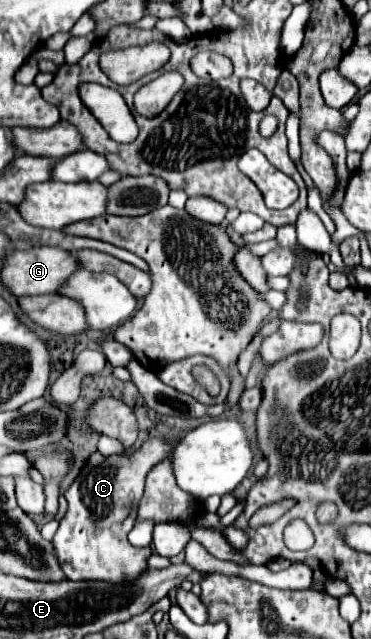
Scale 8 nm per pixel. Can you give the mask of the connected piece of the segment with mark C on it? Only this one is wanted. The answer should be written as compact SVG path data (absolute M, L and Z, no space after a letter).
M150 439L134 455L112 455L102 457L94 453L86 467L80 471L78 479L64 493L68 501L68 511L60 521L60 527L52 539L56 547L58 561L72 581L134 581L142 569L148 569L150 547L134 547L128 541L128 533L136 523L138 503L144 493L146 473L166 459L172 445L162 439Z

